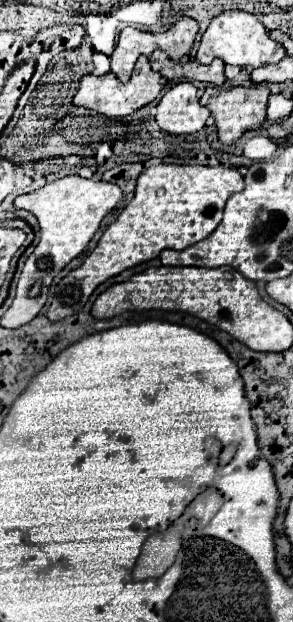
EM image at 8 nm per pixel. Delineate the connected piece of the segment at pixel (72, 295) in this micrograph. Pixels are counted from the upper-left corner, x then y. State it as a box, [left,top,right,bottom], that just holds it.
[48,164,244,320]

